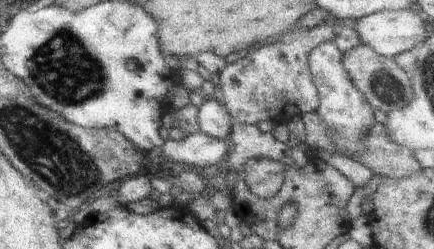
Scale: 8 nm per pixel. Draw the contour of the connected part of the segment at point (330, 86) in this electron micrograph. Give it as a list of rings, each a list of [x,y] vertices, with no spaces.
[[[325,41],[311,50],[307,65],[309,65],[313,85],[318,91],[317,115],[321,115],[321,119],[329,127],[327,131],[333,135],[333,139],[337,139],[337,145],[353,153],[353,151],[361,151],[361,139],[376,121],[373,116],[374,107],[367,103],[365,95],[353,85],[353,80],[347,75],[341,63],[341,57],[342,51],[334,44],[334,41]]]

